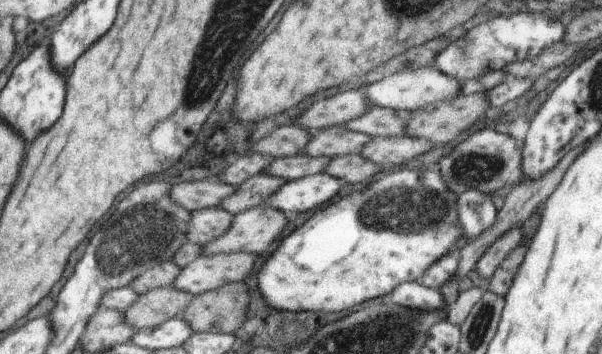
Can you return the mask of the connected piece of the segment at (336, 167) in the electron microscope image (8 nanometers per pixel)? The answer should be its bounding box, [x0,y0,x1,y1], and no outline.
[325,155,384,184]

